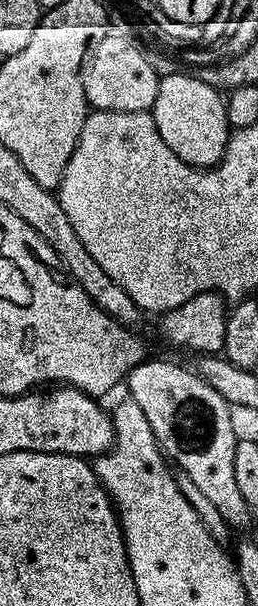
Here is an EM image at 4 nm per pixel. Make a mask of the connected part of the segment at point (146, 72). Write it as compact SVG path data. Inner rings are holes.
M108 33L90 52L83 76L88 108L121 113L151 111L154 108L161 77L155 72L155 63L147 60L146 53L137 44L134 38Z

